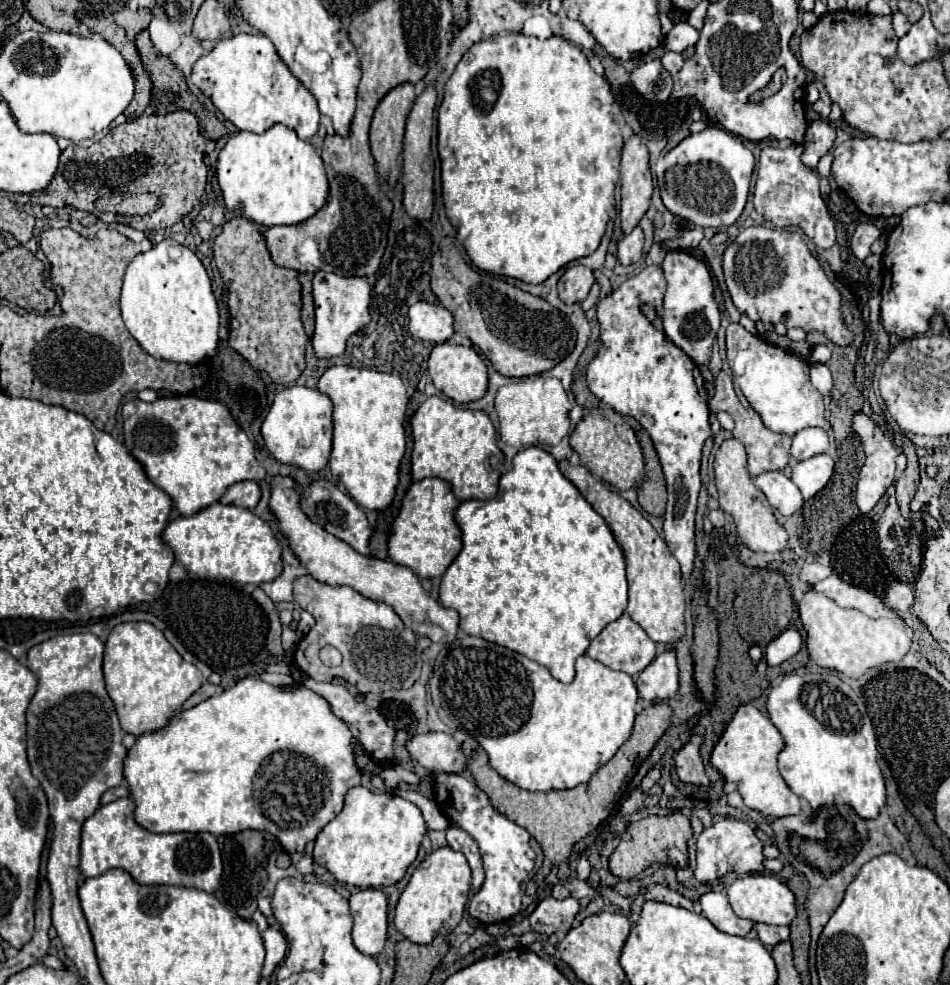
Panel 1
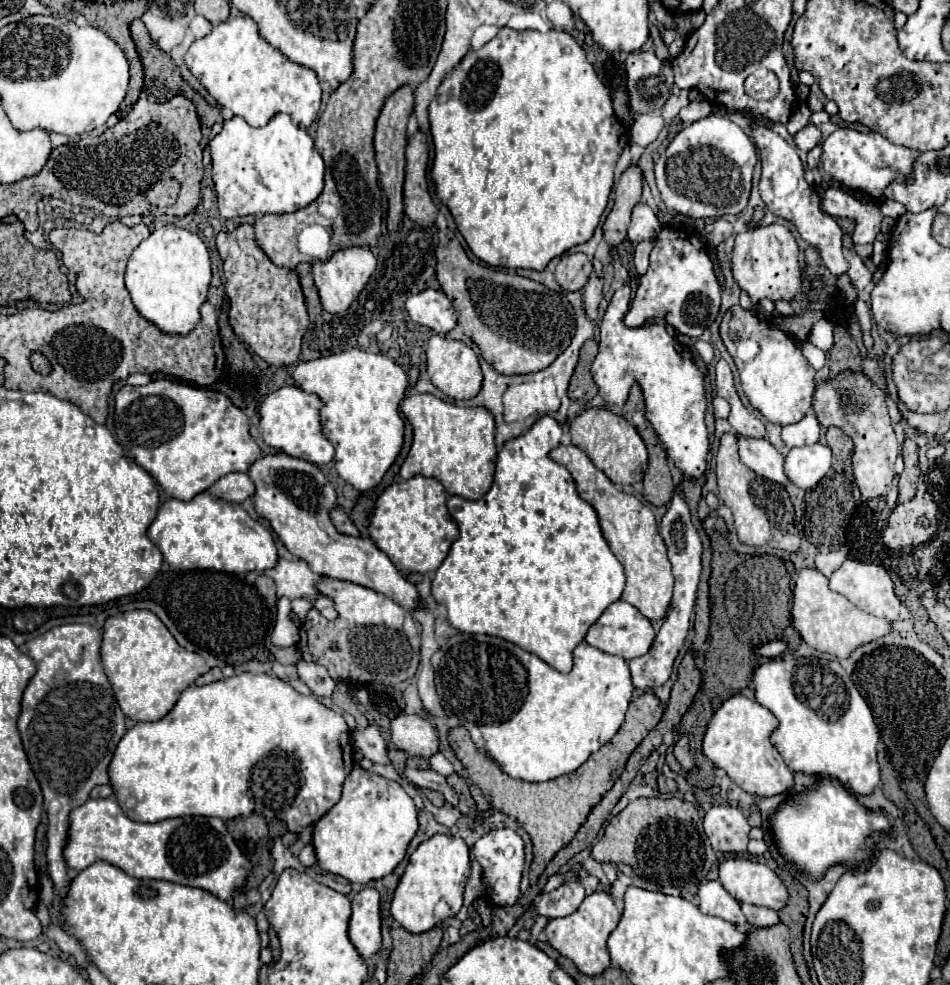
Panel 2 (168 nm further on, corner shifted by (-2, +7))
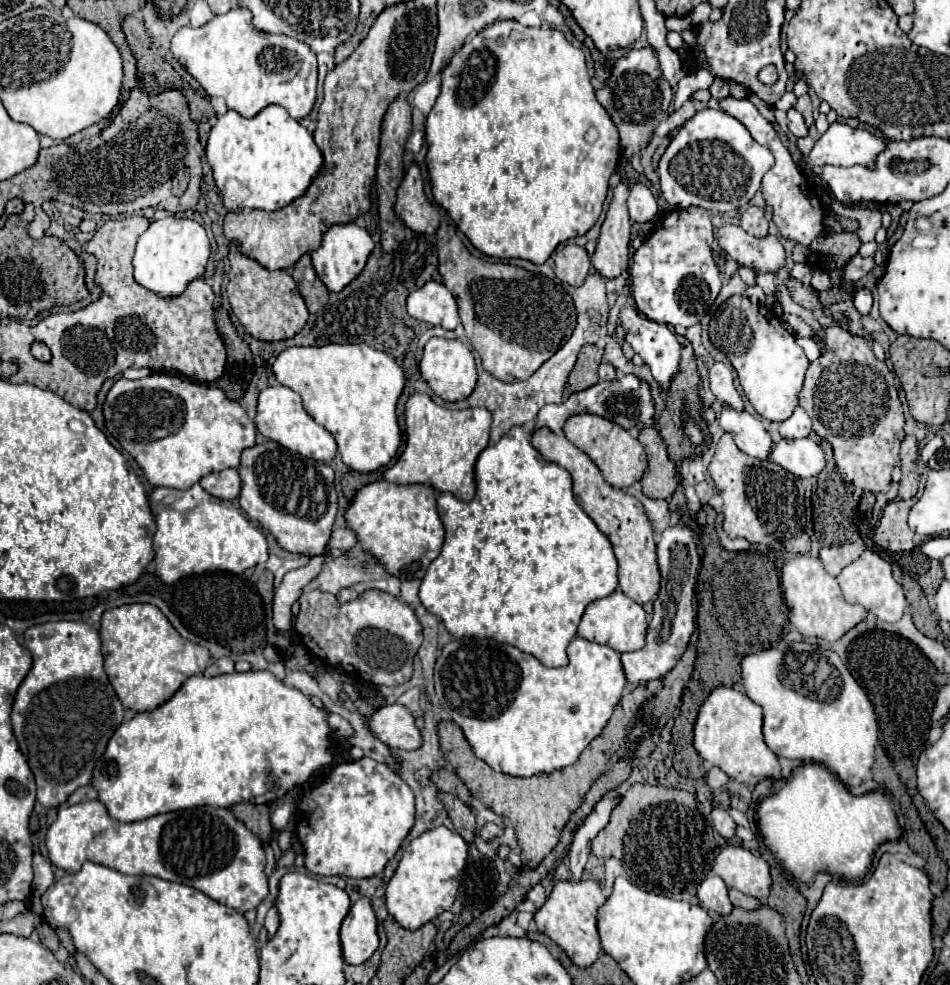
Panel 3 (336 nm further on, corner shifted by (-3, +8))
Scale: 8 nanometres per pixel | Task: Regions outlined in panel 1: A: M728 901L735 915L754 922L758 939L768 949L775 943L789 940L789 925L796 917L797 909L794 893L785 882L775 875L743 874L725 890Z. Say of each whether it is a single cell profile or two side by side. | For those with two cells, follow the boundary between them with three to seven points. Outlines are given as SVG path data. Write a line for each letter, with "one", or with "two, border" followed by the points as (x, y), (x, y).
A: two, border (754, 923), (764, 922), (766, 924), (785, 924), (788, 926)

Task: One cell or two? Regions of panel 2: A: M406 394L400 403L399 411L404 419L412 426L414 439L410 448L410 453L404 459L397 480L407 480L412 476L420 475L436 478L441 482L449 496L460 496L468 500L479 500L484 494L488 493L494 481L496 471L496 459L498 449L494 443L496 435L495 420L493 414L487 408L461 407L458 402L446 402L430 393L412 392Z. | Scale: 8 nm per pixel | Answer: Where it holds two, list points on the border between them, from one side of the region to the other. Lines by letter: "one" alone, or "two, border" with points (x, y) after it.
A: one

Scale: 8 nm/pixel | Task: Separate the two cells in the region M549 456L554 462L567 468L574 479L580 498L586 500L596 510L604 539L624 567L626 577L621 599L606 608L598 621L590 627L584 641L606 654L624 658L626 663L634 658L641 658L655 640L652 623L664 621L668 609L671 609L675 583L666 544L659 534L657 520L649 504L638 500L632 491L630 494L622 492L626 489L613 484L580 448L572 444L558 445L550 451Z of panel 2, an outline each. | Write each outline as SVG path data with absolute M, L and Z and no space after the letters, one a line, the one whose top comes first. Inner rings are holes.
M572 444L558 445L550 451L549 456L554 462L567 468L580 498L596 510L604 539L624 567L626 583L621 599L638 608L651 623L664 621L668 609L671 609L675 579L669 564L666 544L659 534L659 525L649 504L638 500L632 491L630 494L622 492L626 489L613 484L602 470L594 466L583 450Z
M620 599L610 604L606 611L598 618L598 621L593 624L592 627L586 633L584 641L590 646L606 652L606 654L612 654L614 656L620 656L624 658L625 662L630 662L634 658L641 658L644 653L648 652L648 649L652 647L655 640L655 629L651 620L644 617L638 608L624 602Z

